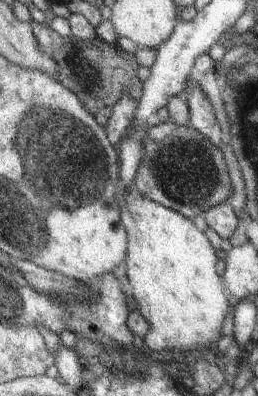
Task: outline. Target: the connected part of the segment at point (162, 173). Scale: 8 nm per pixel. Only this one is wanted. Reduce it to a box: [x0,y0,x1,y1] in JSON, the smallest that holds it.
[131,120,233,218]

